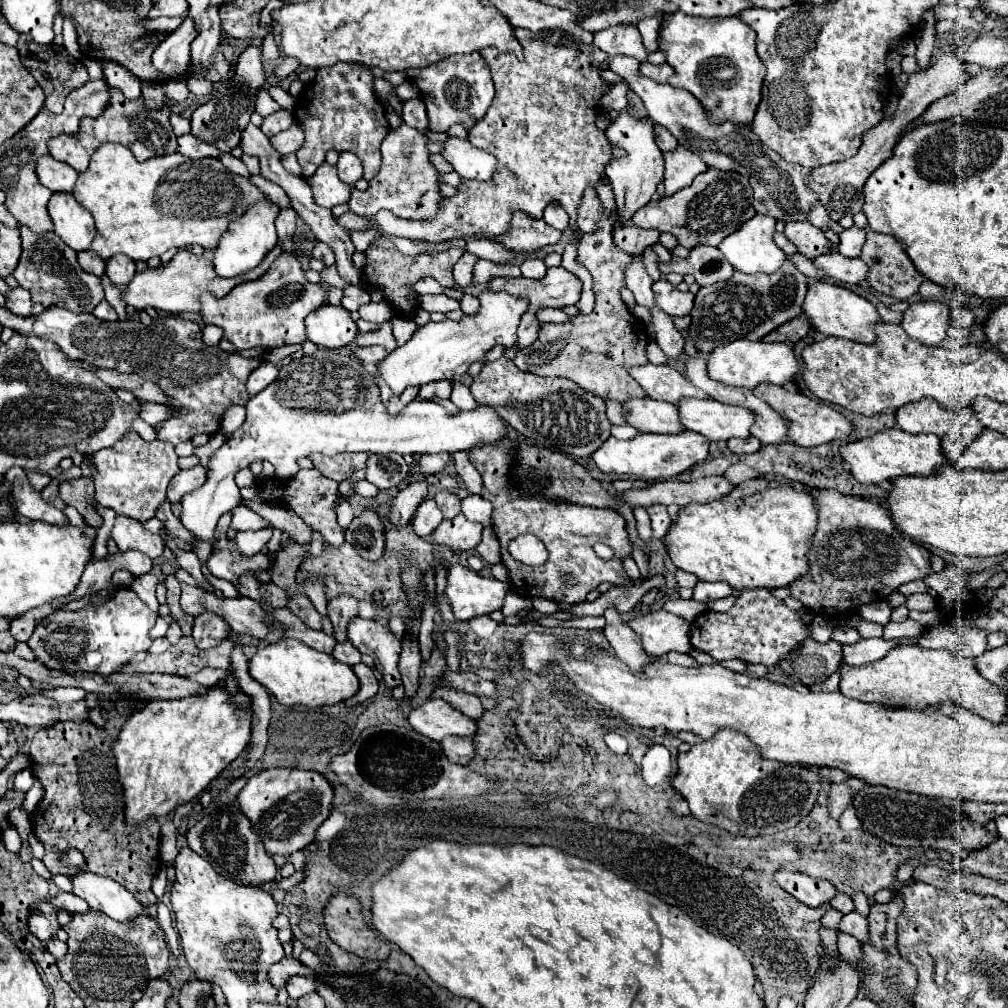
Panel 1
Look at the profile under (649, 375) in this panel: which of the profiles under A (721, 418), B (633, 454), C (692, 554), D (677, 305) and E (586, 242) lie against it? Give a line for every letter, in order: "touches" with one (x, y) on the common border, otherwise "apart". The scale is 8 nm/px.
A: touches (695, 397)
B: apart
C: apart
D: apart
E: touches (636, 380)

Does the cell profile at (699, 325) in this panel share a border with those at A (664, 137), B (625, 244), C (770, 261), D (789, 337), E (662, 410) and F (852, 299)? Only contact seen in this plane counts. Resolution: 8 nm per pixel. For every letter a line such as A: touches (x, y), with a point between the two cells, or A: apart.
A: apart
B: apart
C: touches (761, 273)
D: touches (781, 324)
E: apart
F: touches (804, 298)

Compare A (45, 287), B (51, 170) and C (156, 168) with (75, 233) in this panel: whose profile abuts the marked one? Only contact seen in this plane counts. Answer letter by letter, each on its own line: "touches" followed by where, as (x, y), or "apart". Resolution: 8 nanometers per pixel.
A: touches (63, 241)
B: touches (61, 193)
C: touches (91, 216)

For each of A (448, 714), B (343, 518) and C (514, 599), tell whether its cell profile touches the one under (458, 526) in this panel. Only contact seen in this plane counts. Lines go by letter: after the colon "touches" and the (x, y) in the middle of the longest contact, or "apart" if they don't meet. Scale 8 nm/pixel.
A: apart
B: apart
C: apart

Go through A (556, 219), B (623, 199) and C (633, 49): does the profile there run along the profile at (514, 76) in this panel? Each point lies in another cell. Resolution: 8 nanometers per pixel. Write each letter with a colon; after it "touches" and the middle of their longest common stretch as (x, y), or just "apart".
A: touches (562, 207)
B: touches (607, 139)
C: touches (601, 49)

